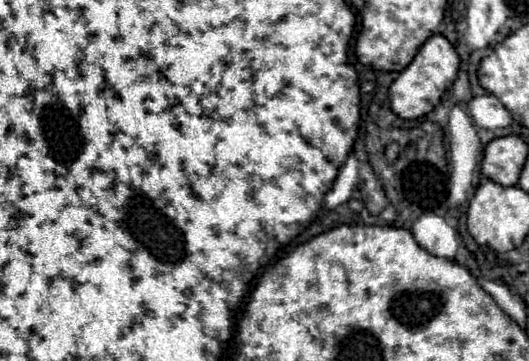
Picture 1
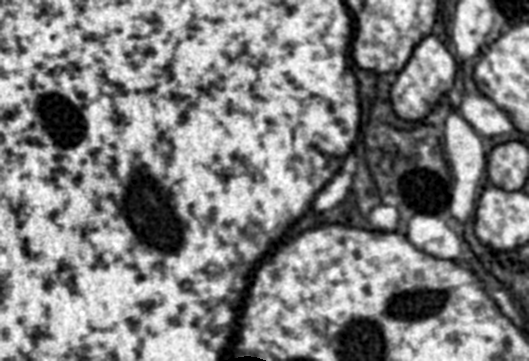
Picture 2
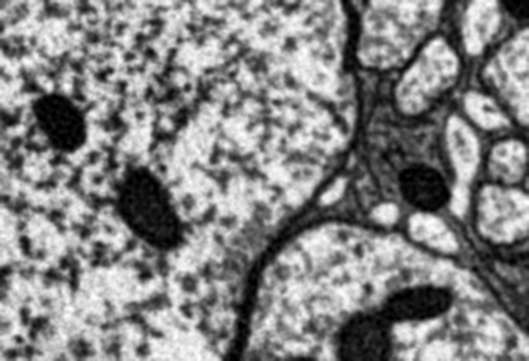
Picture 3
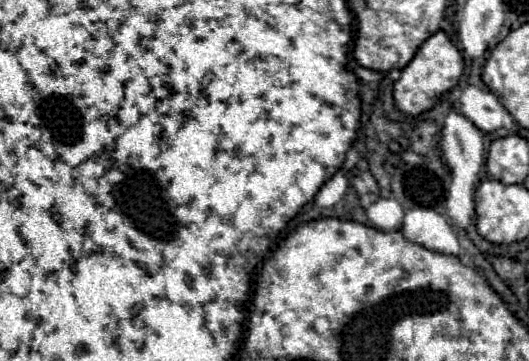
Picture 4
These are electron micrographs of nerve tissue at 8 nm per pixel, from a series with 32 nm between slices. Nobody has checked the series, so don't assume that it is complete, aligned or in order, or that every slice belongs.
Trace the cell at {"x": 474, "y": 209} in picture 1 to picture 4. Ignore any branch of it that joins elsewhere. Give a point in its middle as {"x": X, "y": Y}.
{"x": 506, "y": 214}

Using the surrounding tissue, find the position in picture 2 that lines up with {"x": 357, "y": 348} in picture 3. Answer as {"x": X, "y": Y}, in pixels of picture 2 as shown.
{"x": 356, "y": 348}

